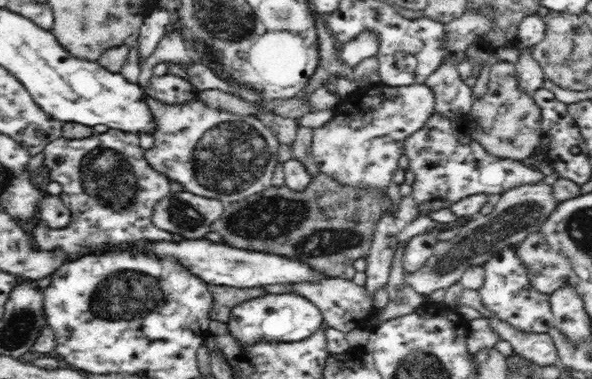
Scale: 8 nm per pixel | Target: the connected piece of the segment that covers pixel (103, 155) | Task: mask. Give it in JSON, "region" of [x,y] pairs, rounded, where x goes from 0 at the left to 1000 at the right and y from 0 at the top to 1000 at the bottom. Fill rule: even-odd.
{"region":[[[182,340],[176,351],[157,351],[145,367],[91,367],[74,391],[73,438],[81,446],[84,478],[95,478],[105,491],[100,522],[122,565],[118,594],[106,604],[86,604],[74,588],[61,588],[51,604],[51,620],[57,652],[64,665],[81,665],[84,657],[105,657],[118,683],[132,683],[145,673],[149,662],[169,657],[174,649],[203,646],[203,641],[220,641],[233,631],[253,631],[253,636],[306,636],[294,631],[287,612],[264,604],[257,594],[257,567],[260,546],[287,509],[287,472],[274,454],[260,449],[243,417],[245,393],[236,383],[236,364],[226,351],[203,346],[199,340]],[[103,414],[103,427],[95,427],[95,417]]]}

